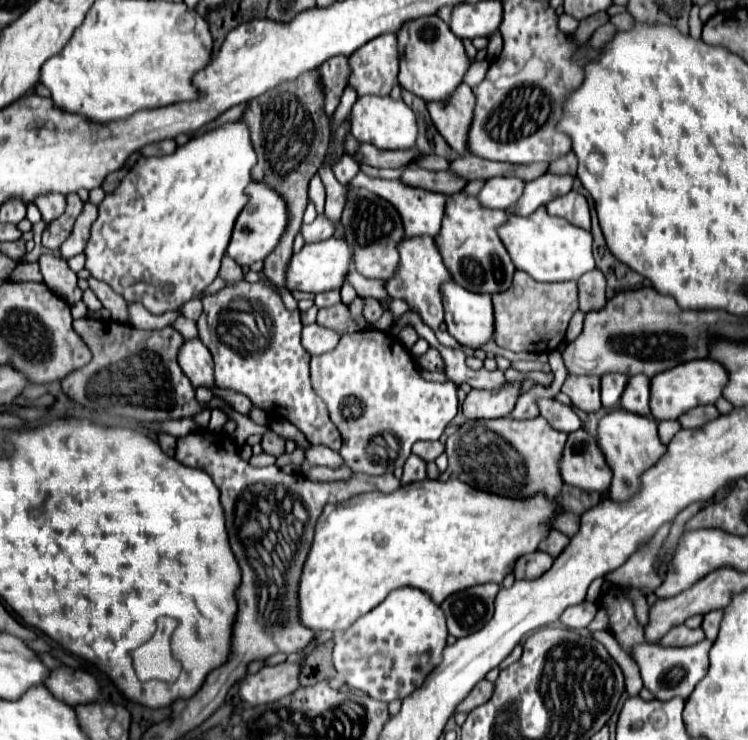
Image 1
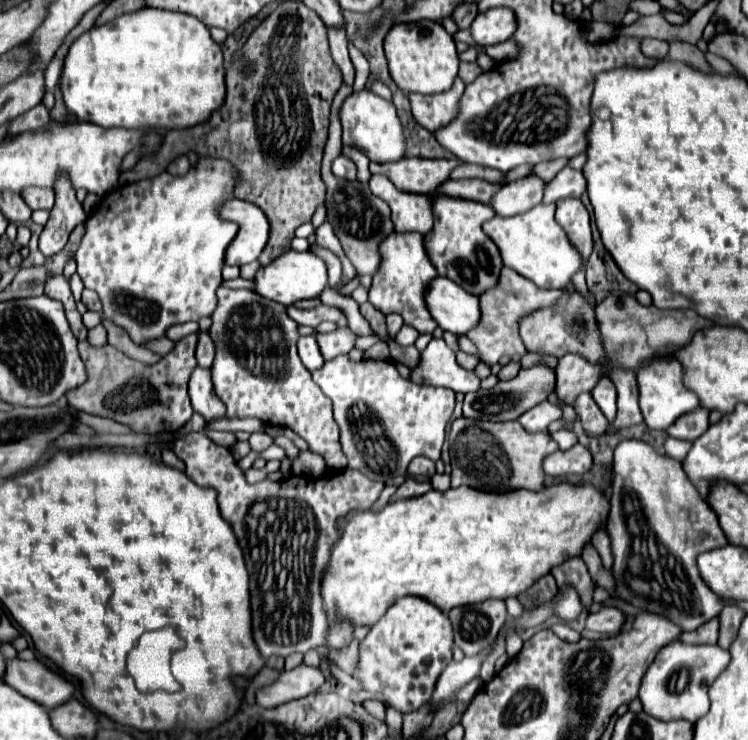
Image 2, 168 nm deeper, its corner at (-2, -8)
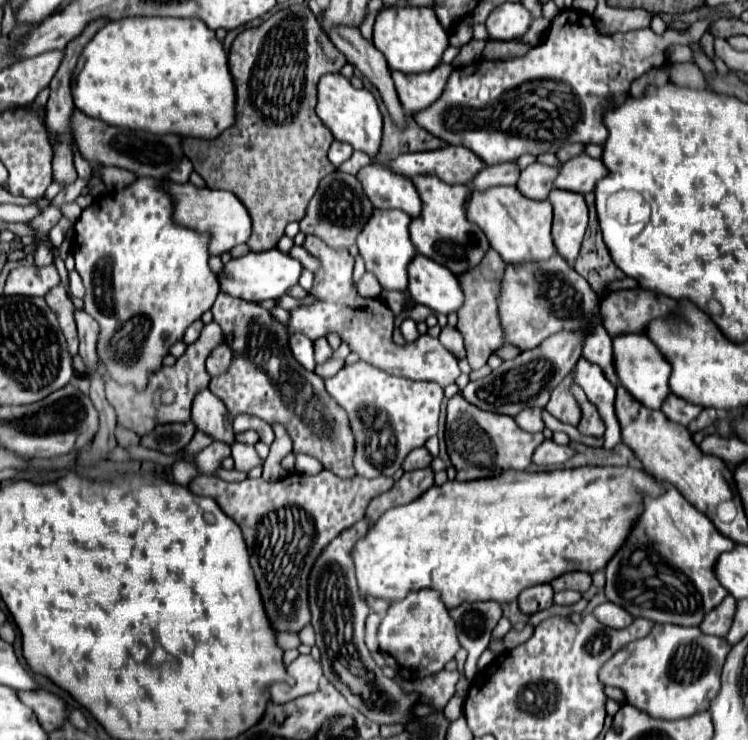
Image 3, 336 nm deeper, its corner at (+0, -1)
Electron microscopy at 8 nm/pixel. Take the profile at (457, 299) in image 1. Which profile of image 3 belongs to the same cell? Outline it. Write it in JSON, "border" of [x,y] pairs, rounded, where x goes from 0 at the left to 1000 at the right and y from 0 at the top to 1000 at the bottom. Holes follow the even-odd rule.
{"border":[[[561,342],[553,345],[545,361],[545,396],[556,409],[594,426],[612,420],[612,412],[618,412],[620,404],[610,372]]]}

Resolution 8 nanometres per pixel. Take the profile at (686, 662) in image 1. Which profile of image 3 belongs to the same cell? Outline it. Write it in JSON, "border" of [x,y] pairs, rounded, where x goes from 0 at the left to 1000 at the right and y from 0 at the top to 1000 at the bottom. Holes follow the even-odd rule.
{"border":[[[874,845],[872,853],[840,869],[805,899],[799,915],[805,926],[834,934],[837,950],[885,972],[912,972],[947,958],[947,942],[955,926],[955,942],[963,931],[963,912],[979,872],[968,861],[939,855],[933,847]]]}

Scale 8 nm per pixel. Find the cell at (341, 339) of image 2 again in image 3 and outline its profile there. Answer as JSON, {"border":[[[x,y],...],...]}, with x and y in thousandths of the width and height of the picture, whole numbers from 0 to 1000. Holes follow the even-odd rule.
{"border":[[[433,455],[420,461],[420,482],[422,482],[425,493],[433,491],[433,488],[439,488],[444,482],[444,472],[441,472],[441,466],[439,466],[439,461]]]}

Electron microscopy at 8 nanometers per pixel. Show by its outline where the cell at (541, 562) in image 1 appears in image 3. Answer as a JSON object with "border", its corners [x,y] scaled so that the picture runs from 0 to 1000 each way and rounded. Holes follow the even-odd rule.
{"border":[[[733,788],[714,791],[714,793],[701,796],[693,804],[693,820],[695,820],[698,828],[711,831],[717,826],[725,826],[725,823],[738,820],[738,807],[741,807],[741,799],[738,799],[738,793]]]}

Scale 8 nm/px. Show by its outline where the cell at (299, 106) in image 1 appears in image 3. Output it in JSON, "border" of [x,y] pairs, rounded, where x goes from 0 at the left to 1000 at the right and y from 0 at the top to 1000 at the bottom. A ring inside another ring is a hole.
{"border":[[[388,7],[369,15],[348,36],[324,42],[310,58],[305,85],[316,115],[316,169],[286,191],[246,185],[243,199],[249,212],[257,218],[259,231],[281,255],[310,258],[332,282],[337,296],[337,318],[329,331],[334,339],[358,339],[369,334],[372,323],[380,318],[380,307],[388,299],[401,299],[406,293],[409,274],[417,269],[428,242],[449,231],[436,212],[447,185],[425,161],[420,145],[425,107],[433,99],[455,96],[463,85],[463,77],[428,39],[412,7]]]}

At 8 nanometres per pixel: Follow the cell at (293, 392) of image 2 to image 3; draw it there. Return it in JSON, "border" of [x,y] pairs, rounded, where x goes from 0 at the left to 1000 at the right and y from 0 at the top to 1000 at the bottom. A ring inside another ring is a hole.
{"border":[[[302,396],[291,399],[289,409],[283,412],[283,423],[286,434],[299,447],[299,458],[313,477],[313,488],[299,507],[283,509],[281,528],[302,545],[310,561],[332,558],[348,564],[361,574],[380,574],[390,593],[393,612],[422,618],[433,628],[433,634],[444,636],[455,647],[476,645],[471,631],[473,585],[468,580],[465,561],[436,531],[433,515],[422,504],[409,501],[393,488],[385,469],[382,439],[366,434],[358,418],[350,418],[342,409],[313,404]],[[361,482],[369,482],[374,488],[372,512],[364,512],[356,504]]]}

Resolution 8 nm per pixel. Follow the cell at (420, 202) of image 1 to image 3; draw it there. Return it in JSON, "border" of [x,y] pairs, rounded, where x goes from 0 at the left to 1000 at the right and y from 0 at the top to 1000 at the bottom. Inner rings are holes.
{"border":[[[495,220],[484,226],[476,239],[503,282],[537,282],[551,293],[556,293],[564,282],[559,258],[551,245],[513,223]]]}

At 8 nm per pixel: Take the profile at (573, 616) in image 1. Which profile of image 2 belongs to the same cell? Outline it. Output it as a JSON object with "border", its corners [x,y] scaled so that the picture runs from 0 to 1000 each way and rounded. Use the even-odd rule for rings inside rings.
{"border":[[[805,822],[797,830],[786,830],[781,849],[794,854],[829,854],[834,835],[837,830],[826,822]]]}

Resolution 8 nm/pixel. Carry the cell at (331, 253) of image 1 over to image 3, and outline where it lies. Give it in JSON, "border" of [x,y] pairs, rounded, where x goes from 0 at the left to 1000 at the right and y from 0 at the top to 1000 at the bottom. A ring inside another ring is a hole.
{"border":[[[361,336],[361,339],[350,339],[350,342],[329,342],[318,350],[307,350],[299,364],[291,369],[291,382],[294,382],[294,393],[326,404],[326,407],[353,407],[353,404],[372,404],[382,396],[382,391],[388,391],[390,385],[398,382],[398,374],[404,369],[404,358],[374,342],[372,336]]]}

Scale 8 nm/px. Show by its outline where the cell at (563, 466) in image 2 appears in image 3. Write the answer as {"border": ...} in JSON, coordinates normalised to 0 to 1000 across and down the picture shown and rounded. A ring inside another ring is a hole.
{"border":[[[725,596],[711,615],[711,626],[714,628],[751,628],[762,618],[767,618],[767,607],[762,607],[762,601],[751,604],[751,601],[743,601],[741,596]]]}

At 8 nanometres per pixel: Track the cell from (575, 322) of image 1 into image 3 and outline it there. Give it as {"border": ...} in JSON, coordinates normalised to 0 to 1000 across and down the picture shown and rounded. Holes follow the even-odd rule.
{"border":[[[741,255],[733,264],[733,272],[741,280],[738,301],[738,326],[743,339],[765,358],[773,347],[778,320],[786,307],[786,282],[775,261]]]}

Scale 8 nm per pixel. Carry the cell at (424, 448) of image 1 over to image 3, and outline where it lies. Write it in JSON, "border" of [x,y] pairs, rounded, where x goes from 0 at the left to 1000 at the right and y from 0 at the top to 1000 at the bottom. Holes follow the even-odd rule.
{"border":[[[561,604],[561,607],[553,607],[545,620],[537,626],[537,634],[540,636],[553,636],[553,634],[570,634],[575,631],[578,626],[578,615],[572,612],[570,604]]]}

